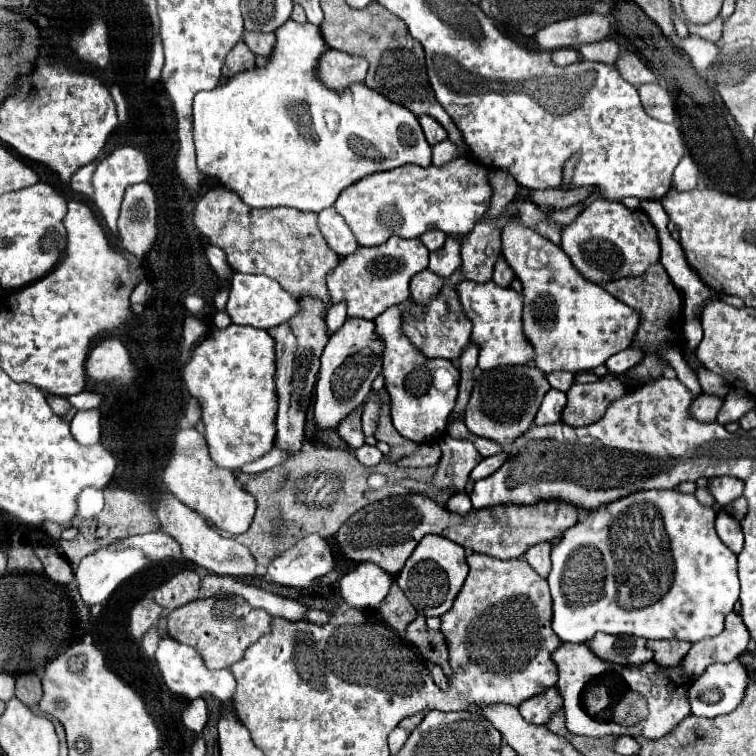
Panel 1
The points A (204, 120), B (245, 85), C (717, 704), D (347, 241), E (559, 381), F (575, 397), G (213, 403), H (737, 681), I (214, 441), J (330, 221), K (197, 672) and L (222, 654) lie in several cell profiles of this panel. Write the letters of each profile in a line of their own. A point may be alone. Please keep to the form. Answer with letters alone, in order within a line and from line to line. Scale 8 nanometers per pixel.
A B
C H
D J
E
F
G I
K
L

